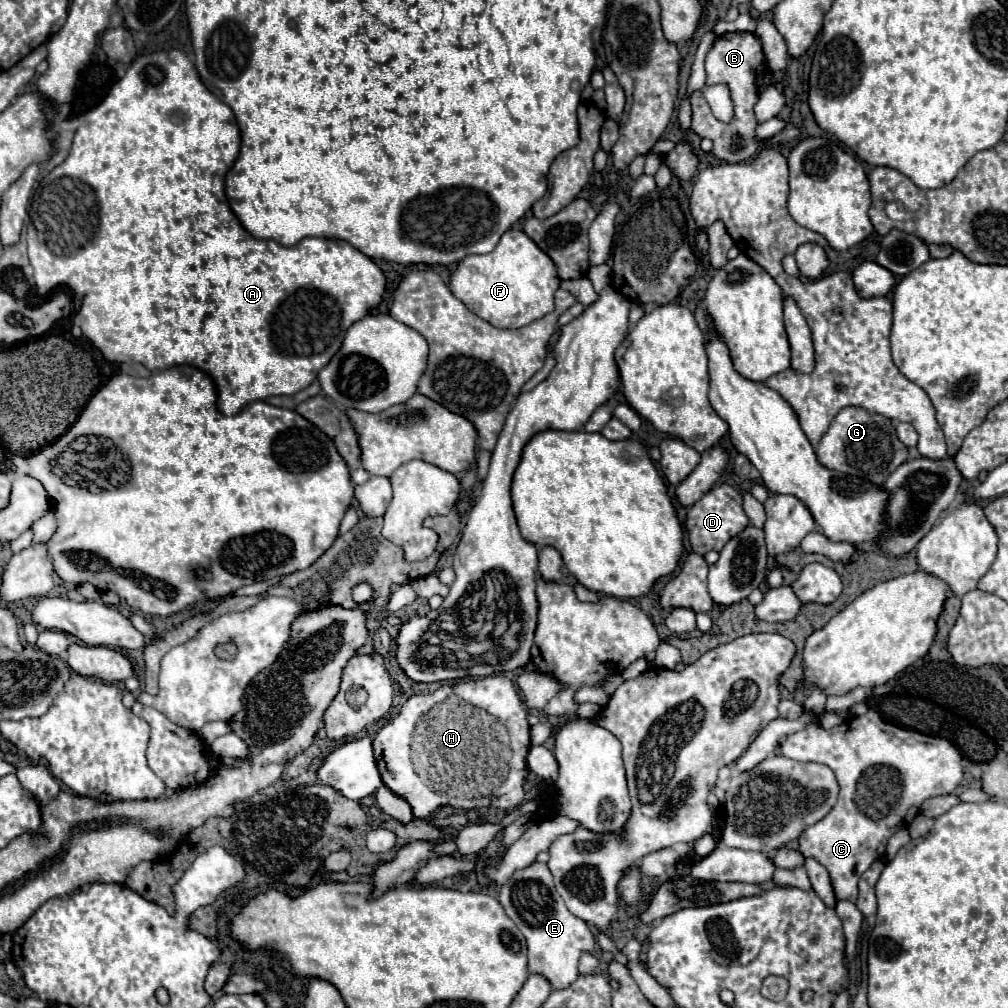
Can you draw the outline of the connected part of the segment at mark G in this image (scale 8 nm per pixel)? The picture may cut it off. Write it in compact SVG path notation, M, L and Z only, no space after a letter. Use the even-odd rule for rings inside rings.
M857 406L843 408L835 416L815 452L825 468L859 476L877 486L883 484L883 480L887 480L887 476L907 460L907 448L897 438L895 424L881 414L869 414L865 408Z

